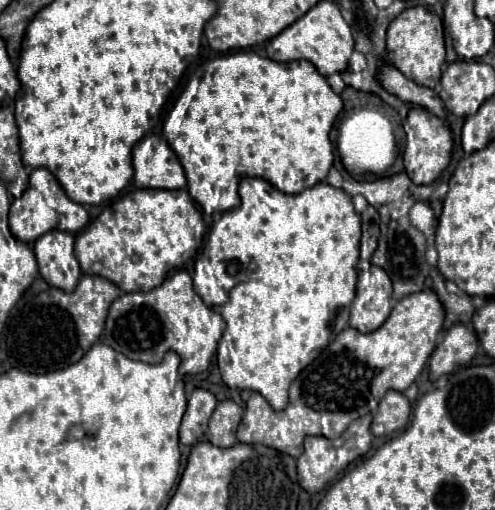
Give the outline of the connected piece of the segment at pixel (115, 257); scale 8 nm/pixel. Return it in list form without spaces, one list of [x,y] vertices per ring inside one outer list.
[[[133,189],[103,209],[103,213],[75,237],[75,255],[79,257],[81,271],[87,275],[105,277],[123,291],[151,291],[163,283],[171,269],[185,265],[199,251],[203,235],[205,223],[201,211],[187,189]]]

